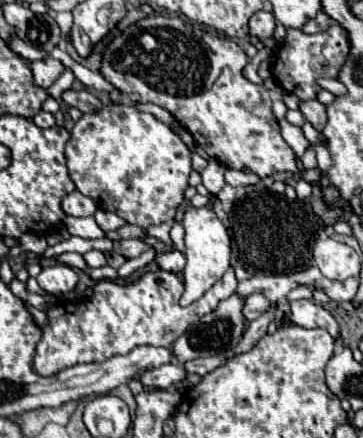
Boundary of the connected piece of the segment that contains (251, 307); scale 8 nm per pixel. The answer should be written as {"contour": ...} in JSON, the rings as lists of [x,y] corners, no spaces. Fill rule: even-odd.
{"contour":[[[261,294],[247,296],[245,304],[243,304],[243,318],[255,320],[257,316],[261,316],[261,312],[265,312],[265,308],[269,308],[269,300],[265,300],[265,296],[261,296]]]}

